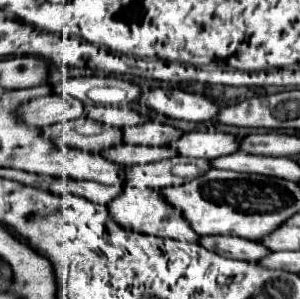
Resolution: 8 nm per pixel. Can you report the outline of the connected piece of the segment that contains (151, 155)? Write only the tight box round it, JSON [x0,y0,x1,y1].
[101,145,175,165]

